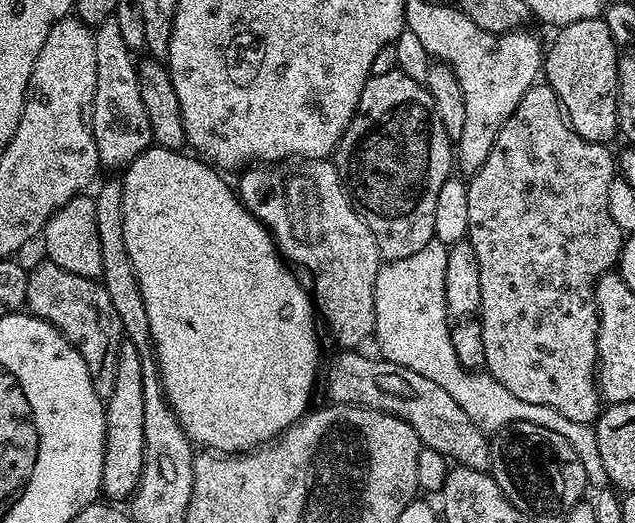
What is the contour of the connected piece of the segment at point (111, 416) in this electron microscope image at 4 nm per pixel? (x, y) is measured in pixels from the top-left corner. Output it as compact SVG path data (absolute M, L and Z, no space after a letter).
M123 340L118 347L118 362L114 368L114 386L112 395L105 398L106 411L106 450L104 451L104 467L102 468L102 493L110 497L129 499L134 495L134 489L140 479L142 456L144 455L144 383L140 375L140 355L136 355L136 347Z

